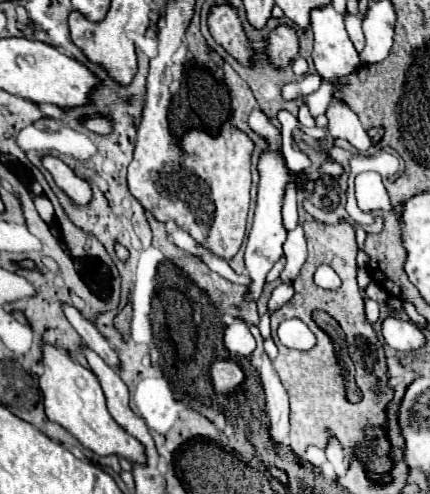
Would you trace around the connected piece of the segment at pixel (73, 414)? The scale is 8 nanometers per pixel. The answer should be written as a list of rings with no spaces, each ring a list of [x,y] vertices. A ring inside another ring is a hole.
[[[49,343],[43,345],[43,357],[39,363],[43,367],[43,373],[39,375],[39,389],[43,393],[45,415],[51,421],[65,427],[97,455],[115,453],[115,455],[125,455],[131,463],[145,461],[143,445],[111,419],[105,407],[105,397],[99,387],[99,381],[87,367],[77,363],[67,351],[61,351],[59,347],[53,347]]]

